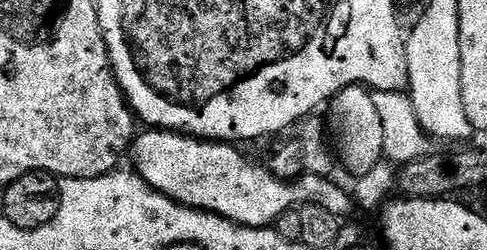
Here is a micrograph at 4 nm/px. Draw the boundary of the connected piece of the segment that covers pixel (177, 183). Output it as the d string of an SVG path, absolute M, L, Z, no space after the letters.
M148 128L145 129L145 134L137 133L135 135L134 141L130 147L130 158L133 158L136 161L136 166L134 166L135 173L140 175L140 179L144 181L147 186L152 186L156 191L160 194L165 194L166 197L174 199L176 202L182 203L184 206L191 206L194 210L209 210L212 214L217 214L218 216L222 216L223 218L229 218L231 222L237 222L238 224L242 224L243 226L266 226L271 227L274 222L278 220L280 216L287 210L299 207L301 204L309 204L312 203L314 205L319 206L320 208L324 208L328 210L328 212L332 213L338 219L344 220L347 219L348 213L351 210L354 210L354 201L353 195L343 190L342 187L339 186L336 182L331 182L333 179L331 177L325 176L323 174L310 174L303 173L300 178L296 178L292 181L284 181L279 179L278 176L274 176L269 167L267 165L262 164L259 166L256 162L251 162L250 159L247 158L246 155L243 154L243 149L237 148L235 145L226 143L226 142L213 142L211 140L205 140L202 138L197 138L190 134L185 134L183 132L177 132L174 130L162 130L159 128Z

